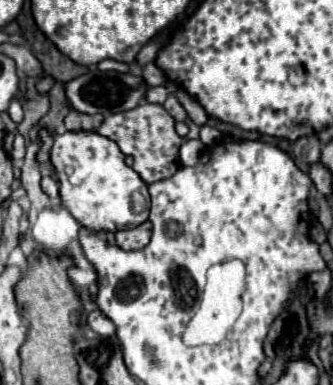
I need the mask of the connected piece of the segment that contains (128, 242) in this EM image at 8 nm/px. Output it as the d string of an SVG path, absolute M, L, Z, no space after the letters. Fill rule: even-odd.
M147 220L131 230L125 230L125 236L115 236L115 240L117 240L117 246L121 246L123 250L139 250L149 244L151 232L153 232L153 226Z

